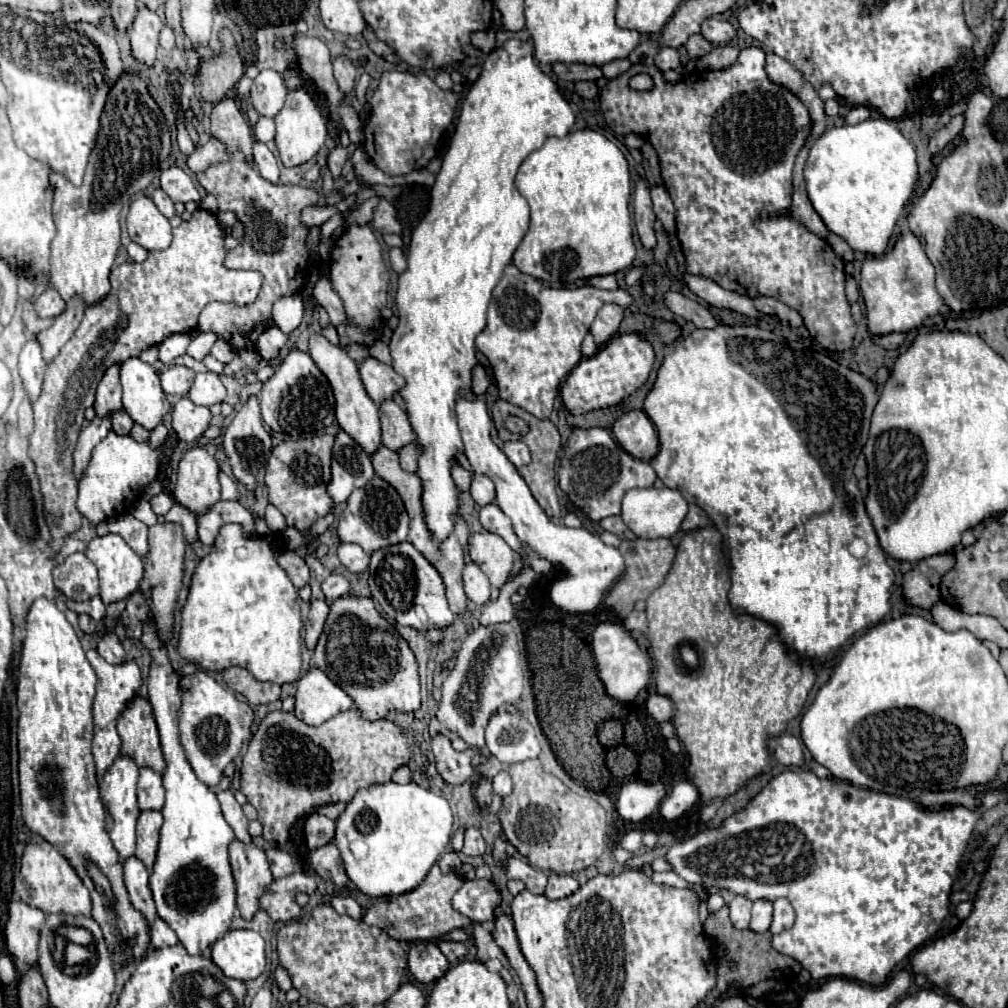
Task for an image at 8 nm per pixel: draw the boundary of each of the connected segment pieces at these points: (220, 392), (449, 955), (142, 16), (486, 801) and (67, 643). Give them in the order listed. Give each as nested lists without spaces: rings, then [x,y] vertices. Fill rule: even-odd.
[[[196,373],[196,379],[188,391],[188,397],[196,403],[196,405],[214,405],[214,403],[222,403],[226,397],[226,389],[220,381],[220,377],[216,373]]]
[[[440,941],[438,947],[446,955],[446,959],[450,961],[450,965],[460,963],[464,959],[464,955],[468,953],[466,951],[466,945],[464,943],[456,943],[456,941]]]
[[[140,5],[134,25],[130,29],[130,43],[132,43],[132,57],[146,65],[154,67],[156,63],[156,49],[158,49],[158,33],[164,27],[164,21],[158,13]]]
[[[480,779],[480,783],[476,785],[474,795],[476,795],[476,801],[478,801],[482,807],[490,805],[490,797],[492,797],[492,785],[490,785],[490,781],[488,781],[488,779]]]
[[[46,597],[36,599],[26,615],[26,639],[22,645],[22,657],[20,657],[20,675],[16,685],[18,695],[18,774],[20,801],[22,801],[22,817],[26,827],[48,841],[50,845],[58,847],[58,851],[66,857],[66,861],[72,865],[72,869],[78,873],[82,883],[88,887],[92,895],[92,917],[102,927],[102,933],[106,937],[108,949],[112,951],[112,959],[116,969],[126,965],[128,961],[142,957],[150,945],[150,933],[146,927],[144,917],[132,909],[128,901],[128,893],[122,879],[122,865],[118,861],[118,853],[112,847],[112,841],[108,833],[104,831],[104,805],[98,795],[98,781],[94,771],[94,759],[92,759],[92,735],[94,735],[94,717],[92,717],[92,703],[96,695],[96,673],[90,667],[84,649],[80,645],[80,639],[76,637],[74,629],[66,621],[64,613],[56,607],[56,601],[50,601]],[[88,865],[96,865],[112,887],[114,903],[110,905],[110,899],[100,893],[88,875]]]

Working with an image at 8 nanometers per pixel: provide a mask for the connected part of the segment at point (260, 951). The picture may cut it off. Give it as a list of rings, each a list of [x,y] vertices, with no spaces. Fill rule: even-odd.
[[[248,929],[228,931],[218,943],[214,943],[212,961],[226,977],[240,981],[256,979],[266,967],[264,939]]]

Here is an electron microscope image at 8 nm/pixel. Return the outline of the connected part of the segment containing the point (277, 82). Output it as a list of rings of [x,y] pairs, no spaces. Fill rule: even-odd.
[[[264,69],[254,79],[254,85],[250,89],[252,107],[262,117],[276,117],[282,109],[282,103],[286,101],[286,91],[288,89],[284,87],[282,75],[272,69]]]

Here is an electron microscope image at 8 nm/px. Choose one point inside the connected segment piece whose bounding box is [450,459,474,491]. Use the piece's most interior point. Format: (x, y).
(462, 476)

